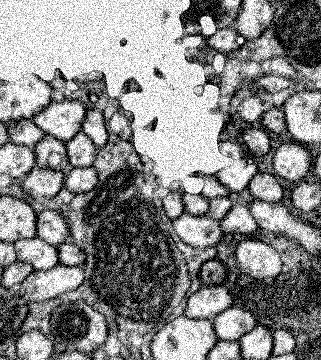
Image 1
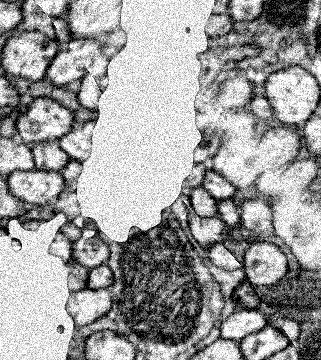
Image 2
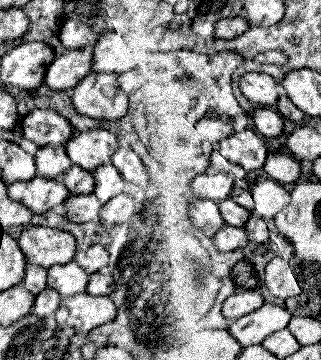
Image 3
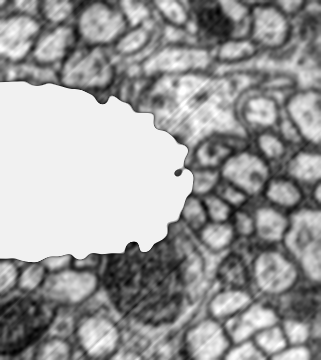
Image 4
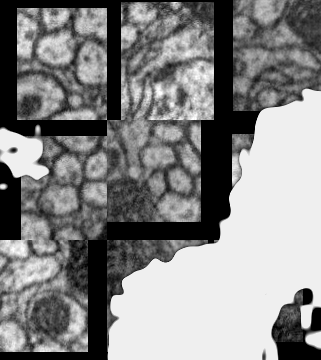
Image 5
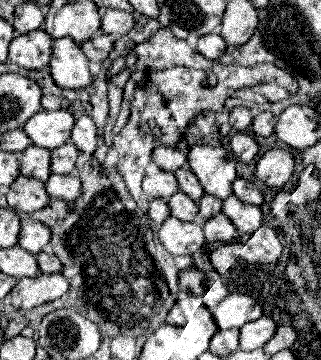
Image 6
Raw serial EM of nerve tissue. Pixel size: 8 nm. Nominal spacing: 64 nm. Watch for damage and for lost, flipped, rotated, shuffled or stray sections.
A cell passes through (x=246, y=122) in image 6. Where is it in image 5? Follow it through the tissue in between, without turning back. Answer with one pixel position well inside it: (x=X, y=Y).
(x=269, y=99)

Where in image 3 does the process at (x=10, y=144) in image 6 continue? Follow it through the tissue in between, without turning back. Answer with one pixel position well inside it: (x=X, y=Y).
(x=52, y=162)

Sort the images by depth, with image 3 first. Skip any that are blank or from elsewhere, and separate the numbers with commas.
3, 4, 2, 1, 5, 6

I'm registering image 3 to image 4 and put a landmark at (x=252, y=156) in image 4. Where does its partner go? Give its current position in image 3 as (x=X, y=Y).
(x=242, y=131)

